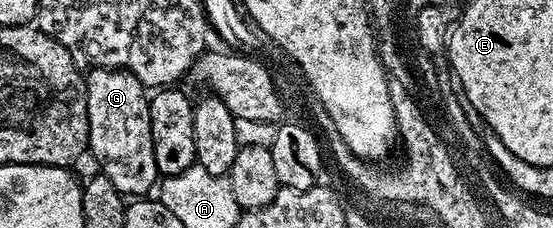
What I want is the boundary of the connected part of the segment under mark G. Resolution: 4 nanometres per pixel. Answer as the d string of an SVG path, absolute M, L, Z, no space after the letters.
M91 68L84 77L88 99L88 146L89 156L98 160L101 176L112 179L112 187L127 198L138 199L150 188L157 186L160 174L156 167L156 151L152 147L152 119L150 118L150 97L144 86L125 69Z

